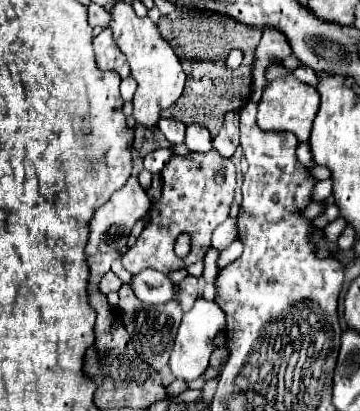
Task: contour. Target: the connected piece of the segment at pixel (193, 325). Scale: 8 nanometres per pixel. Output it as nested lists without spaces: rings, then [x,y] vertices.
[[[199,297],[195,301],[195,305],[191,307],[191,311],[187,311],[183,315],[183,321],[179,325],[179,331],[177,331],[177,337],[175,337],[175,345],[173,345],[173,351],[171,351],[171,359],[169,359],[171,373],[175,377],[185,379],[185,381],[197,379],[207,369],[207,365],[209,365],[209,357],[213,353],[213,339],[215,339],[215,335],[225,325],[226,316],[219,309],[219,305],[215,301],[207,301],[207,299]]]

